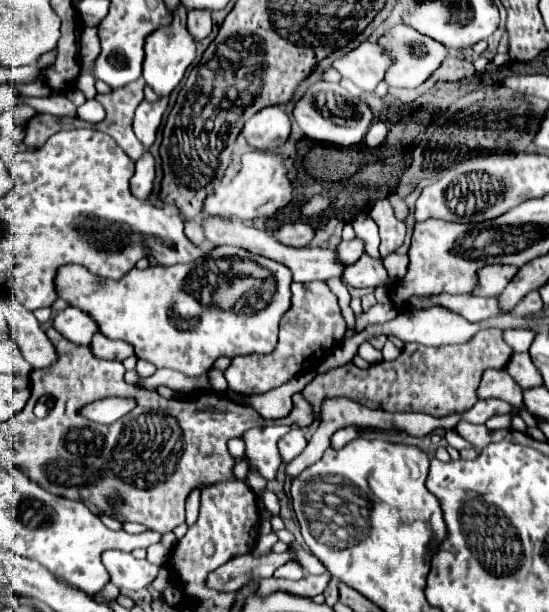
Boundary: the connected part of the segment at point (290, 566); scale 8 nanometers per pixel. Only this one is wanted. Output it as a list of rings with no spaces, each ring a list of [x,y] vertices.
[[[288,561],[286,565],[278,567],[274,571],[274,577],[284,577],[284,579],[300,579],[304,575],[304,567],[298,561]]]

